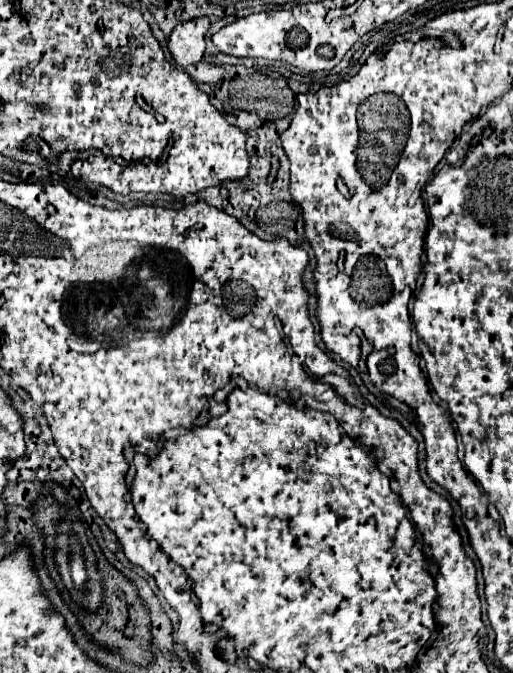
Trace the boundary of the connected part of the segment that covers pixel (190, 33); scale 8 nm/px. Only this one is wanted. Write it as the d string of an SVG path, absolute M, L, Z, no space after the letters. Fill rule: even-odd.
M205 16L183 22L173 28L167 48L181 68L201 62L203 52L205 52L205 32L207 30L209 30L209 20Z

